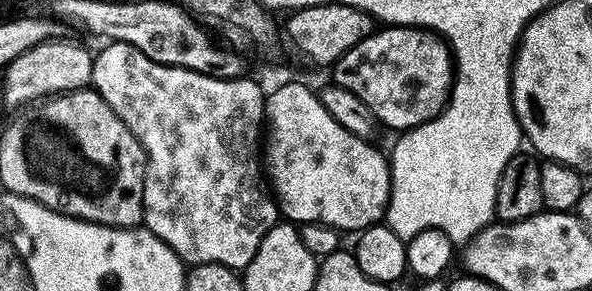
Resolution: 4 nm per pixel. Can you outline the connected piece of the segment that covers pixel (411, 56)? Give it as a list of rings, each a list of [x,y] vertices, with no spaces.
[[[385,27],[374,30],[355,49],[351,49],[335,64],[337,71],[336,86],[347,89],[347,93],[355,93],[367,109],[377,119],[382,128],[390,127],[396,133],[414,131],[432,119],[437,119],[449,104],[453,96],[453,80],[455,78],[455,60],[448,43],[432,31],[423,31],[415,27]]]

